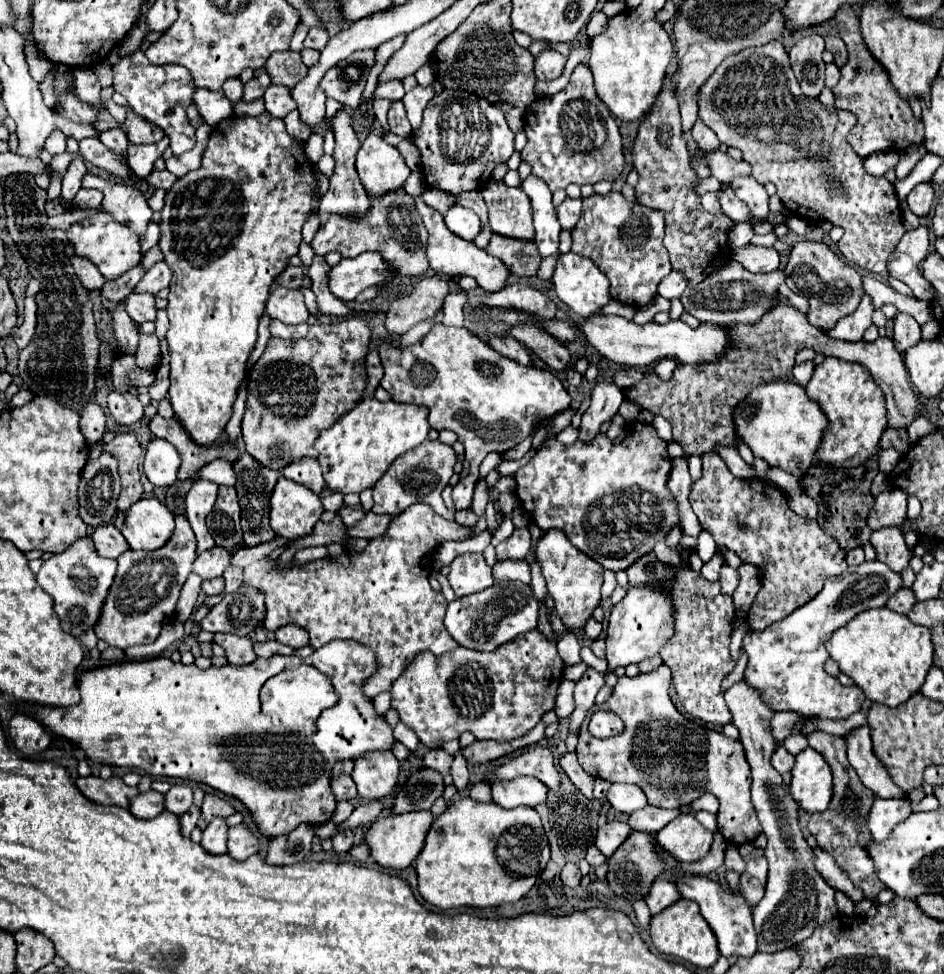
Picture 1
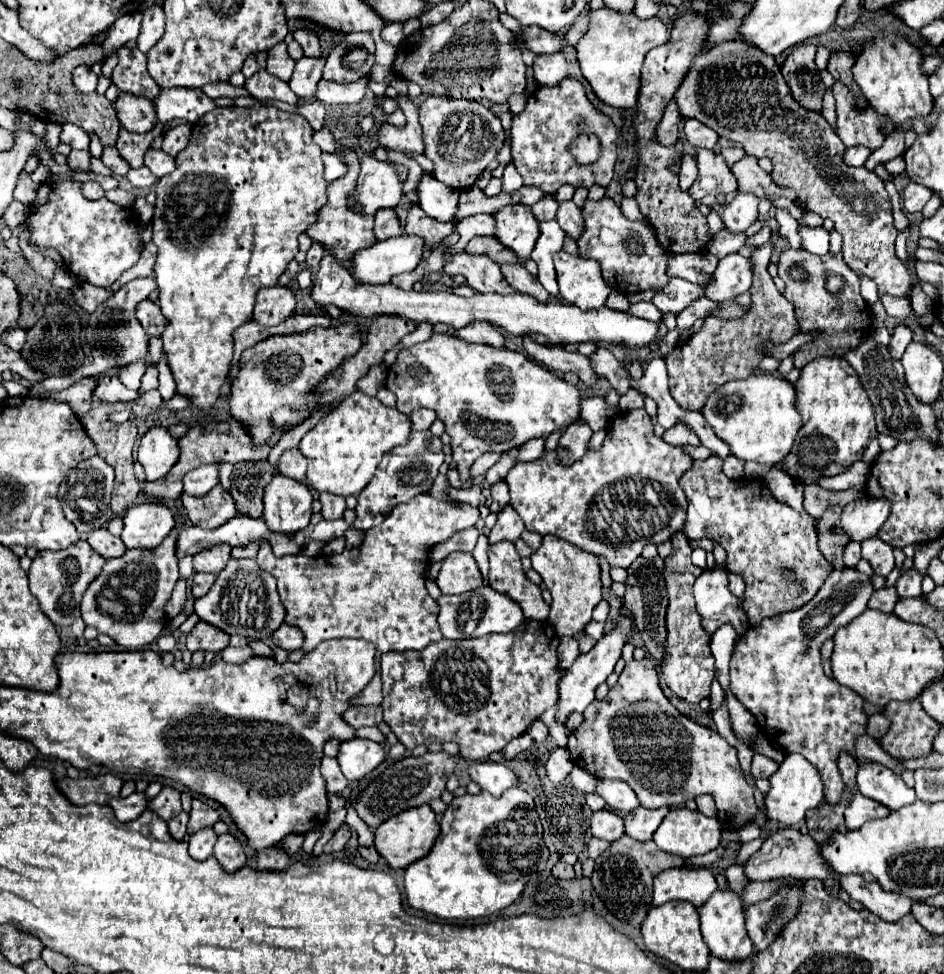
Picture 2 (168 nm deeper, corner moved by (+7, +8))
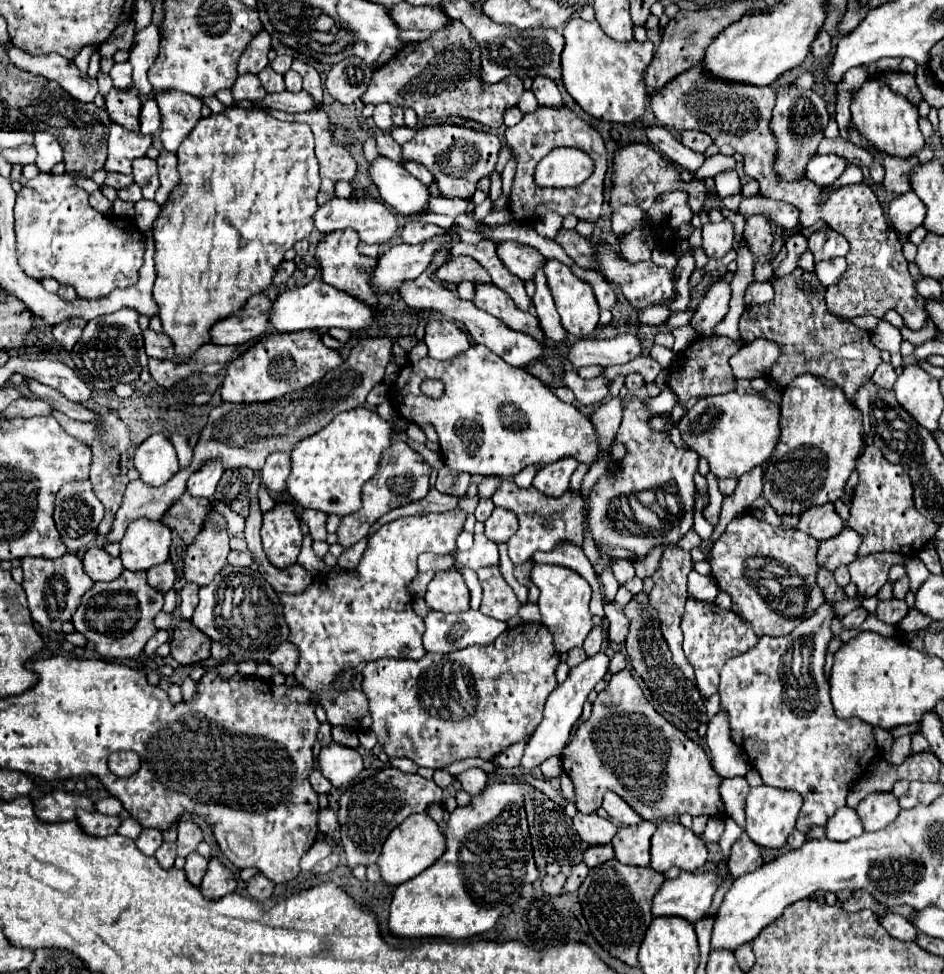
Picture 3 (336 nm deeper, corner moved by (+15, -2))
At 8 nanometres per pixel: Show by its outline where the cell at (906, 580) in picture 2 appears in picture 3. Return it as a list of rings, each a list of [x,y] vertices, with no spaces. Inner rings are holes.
[[[898,598],[882,600],[876,610],[876,616],[886,624],[898,624],[906,614],[908,614],[908,604],[906,600],[898,600]]]

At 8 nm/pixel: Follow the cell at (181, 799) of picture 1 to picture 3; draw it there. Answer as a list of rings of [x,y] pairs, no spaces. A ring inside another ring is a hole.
[[[144,828],[140,832],[140,836],[136,838],[136,846],[146,854],[146,856],[152,856],[160,846],[162,846],[164,838],[162,838],[162,830],[158,828]]]

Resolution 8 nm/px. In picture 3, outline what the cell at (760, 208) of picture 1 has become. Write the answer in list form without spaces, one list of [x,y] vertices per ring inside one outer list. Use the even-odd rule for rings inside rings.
[[[726,218],[716,224],[704,224],[702,240],[702,248],[710,258],[724,258],[734,246],[734,224]]]

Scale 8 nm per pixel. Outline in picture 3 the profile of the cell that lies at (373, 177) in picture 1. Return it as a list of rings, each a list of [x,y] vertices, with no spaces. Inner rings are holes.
[[[362,192],[360,196],[350,196],[350,198],[332,198],[324,206],[320,206],[318,212],[314,214],[314,226],[318,228],[320,234],[354,228],[360,234],[360,240],[368,244],[386,242],[396,234],[396,228],[398,228],[396,216],[390,212],[390,208],[384,202],[378,202],[376,198],[372,198],[368,192]]]

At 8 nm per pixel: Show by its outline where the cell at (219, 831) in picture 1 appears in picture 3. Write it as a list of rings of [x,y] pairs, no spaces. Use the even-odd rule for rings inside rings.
[[[194,852],[194,854],[188,854],[188,856],[186,856],[184,872],[186,872],[188,880],[198,886],[198,884],[202,882],[202,876],[204,876],[206,866],[208,866],[208,858],[204,858],[204,856],[200,856],[198,852]]]

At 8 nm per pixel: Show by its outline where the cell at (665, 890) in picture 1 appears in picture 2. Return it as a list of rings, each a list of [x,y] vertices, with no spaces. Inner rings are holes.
[[[672,868],[656,876],[654,882],[654,906],[662,906],[668,900],[686,900],[694,906],[704,906],[712,892],[716,890],[716,880],[710,868]]]

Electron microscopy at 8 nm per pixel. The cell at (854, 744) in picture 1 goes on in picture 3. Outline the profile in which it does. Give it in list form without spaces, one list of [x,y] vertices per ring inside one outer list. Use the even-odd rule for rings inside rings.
[[[876,792],[876,794],[868,794],[858,804],[856,812],[864,822],[864,830],[876,832],[896,820],[896,814],[900,812],[900,804],[892,792]]]

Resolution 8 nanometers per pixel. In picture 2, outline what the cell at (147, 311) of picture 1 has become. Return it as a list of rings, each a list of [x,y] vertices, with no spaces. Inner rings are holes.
[[[142,300],[138,304],[136,318],[140,320],[140,324],[142,324],[142,328],[146,330],[148,336],[158,336],[158,338],[162,336],[164,324],[168,322],[168,320],[164,320],[164,316],[160,312],[160,306],[154,304],[154,302],[150,302],[150,300]]]

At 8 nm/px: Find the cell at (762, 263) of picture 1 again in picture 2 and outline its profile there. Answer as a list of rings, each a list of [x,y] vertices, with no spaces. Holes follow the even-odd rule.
[[[738,252],[724,256],[718,262],[712,282],[706,288],[706,298],[714,302],[732,300],[744,294],[752,286],[752,264],[750,258],[740,256]]]

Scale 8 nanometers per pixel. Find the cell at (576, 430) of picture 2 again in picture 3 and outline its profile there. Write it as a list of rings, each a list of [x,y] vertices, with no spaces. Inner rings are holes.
[[[572,456],[560,458],[558,462],[552,462],[552,464],[544,466],[536,474],[532,486],[536,486],[542,494],[548,494],[548,496],[556,496],[558,498],[560,494],[564,494],[564,490],[568,490],[570,476],[576,470],[576,466],[578,466],[576,458],[572,458]]]

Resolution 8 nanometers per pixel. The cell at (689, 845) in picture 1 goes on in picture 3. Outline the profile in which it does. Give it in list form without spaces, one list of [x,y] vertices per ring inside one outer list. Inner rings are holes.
[[[662,820],[652,836],[650,856],[650,864],[660,872],[666,872],[672,866],[694,872],[706,864],[708,848],[700,836],[678,820]]]

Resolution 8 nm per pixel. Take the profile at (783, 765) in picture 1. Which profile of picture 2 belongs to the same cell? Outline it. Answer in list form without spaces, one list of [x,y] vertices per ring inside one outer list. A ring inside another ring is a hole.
[[[754,754],[754,758],[752,758],[752,768],[750,768],[750,774],[752,774],[752,778],[770,778],[774,772],[776,772],[776,762],[774,760],[770,760],[770,758],[766,758],[766,756],[762,756],[762,754]]]

